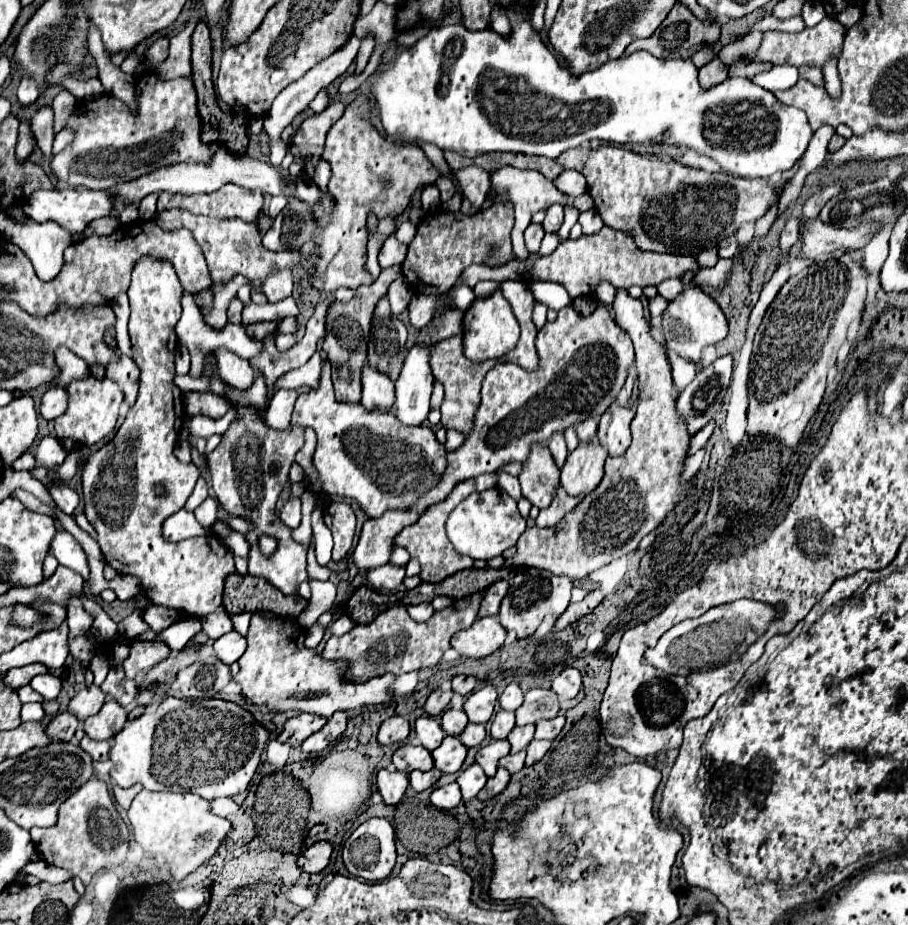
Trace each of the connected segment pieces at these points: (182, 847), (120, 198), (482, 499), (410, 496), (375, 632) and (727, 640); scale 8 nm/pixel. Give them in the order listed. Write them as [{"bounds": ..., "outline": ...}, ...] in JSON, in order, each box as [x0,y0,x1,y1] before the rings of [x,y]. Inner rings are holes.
[{"bounds":[127,790,231,880],"outline":[[[141,790],[133,798],[127,816],[135,842],[143,846],[147,854],[163,856],[175,880],[183,880],[189,872],[197,870],[205,860],[209,860],[231,830],[231,822],[211,814],[209,802],[197,794]]]},{"bounds":[117,150,283,204],"outline":[[[217,150],[213,152],[213,158],[205,164],[205,162],[179,162],[161,170],[155,170],[151,174],[145,174],[133,182],[125,182],[117,186],[117,202],[119,204],[135,204],[141,202],[147,194],[155,192],[171,192],[171,194],[213,194],[215,190],[219,190],[225,184],[237,184],[249,190],[261,190],[261,192],[269,192],[271,196],[277,196],[283,188],[283,178],[279,176],[279,172],[265,162],[259,160],[251,160],[251,158],[237,158],[225,150]]]},{"bounds":[445,488,525,560],"outline":[[[493,488],[469,494],[469,498],[461,500],[459,506],[449,514],[445,530],[449,542],[459,554],[473,560],[489,560],[515,546],[517,538],[525,532],[525,518],[519,514],[517,502],[507,492],[503,492],[501,488]]]},{"bounds":[291,360,447,518],"outline":[[[327,360],[323,362],[319,388],[297,398],[291,424],[317,432],[313,464],[321,476],[323,492],[357,500],[371,518],[385,510],[413,506],[425,490],[437,484],[445,470],[447,450],[435,440],[431,428],[403,426],[391,410],[369,412],[361,404],[337,402]]]},{"bounds":[323,590,485,682],"outline":[[[481,590],[479,594],[469,596],[469,602],[463,610],[455,608],[455,600],[453,600],[449,608],[433,612],[433,616],[427,622],[415,622],[403,606],[391,606],[385,612],[381,612],[373,622],[359,624],[343,636],[331,636],[325,650],[323,650],[323,658],[329,658],[329,660],[331,658],[345,658],[345,660],[349,660],[351,662],[349,672],[351,672],[353,682],[367,682],[373,676],[385,676],[385,674],[399,676],[399,674],[405,674],[405,672],[411,672],[411,670],[421,670],[421,668],[427,668],[427,666],[435,666],[439,662],[439,658],[443,656],[443,652],[451,648],[451,644],[449,644],[451,636],[459,630],[469,628],[475,622],[477,610],[479,610],[479,604],[481,604],[481,594],[485,594],[485,590]]]},{"bounds":[645,600,775,674],"outline":[[[737,600],[729,606],[721,606],[721,612],[717,612],[715,616],[723,616],[723,620],[719,620],[715,624],[699,626],[693,632],[689,632],[673,642],[671,642],[671,634],[661,636],[657,646],[647,650],[645,662],[653,664],[655,668],[669,672],[669,674],[687,674],[689,670],[705,670],[709,662],[725,662],[729,658],[735,658],[739,652],[745,652],[745,648],[749,644],[753,644],[767,630],[771,620],[775,618],[775,610],[773,610],[773,606],[767,606],[763,602]]]}]

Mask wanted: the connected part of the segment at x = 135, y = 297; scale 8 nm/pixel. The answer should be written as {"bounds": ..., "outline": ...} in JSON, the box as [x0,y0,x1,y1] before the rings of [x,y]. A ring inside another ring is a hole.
{"bounds":[81,258,235,618],"outline":[[[141,258],[135,264],[127,294],[131,302],[129,340],[133,360],[141,370],[139,396],[113,440],[83,462],[81,482],[85,516],[97,532],[105,562],[119,574],[137,576],[151,604],[185,610],[187,614],[203,618],[217,612],[223,604],[225,576],[235,572],[233,552],[227,550],[221,540],[217,540],[215,552],[209,544],[209,536],[169,542],[161,534],[165,518],[183,508],[199,478],[199,470],[193,462],[181,464],[173,456],[183,424],[181,390],[173,384],[177,346],[175,324],[181,318],[181,290],[169,262]],[[163,446],[167,446],[167,464],[163,464]],[[155,484],[163,486],[163,494],[155,492]]]}

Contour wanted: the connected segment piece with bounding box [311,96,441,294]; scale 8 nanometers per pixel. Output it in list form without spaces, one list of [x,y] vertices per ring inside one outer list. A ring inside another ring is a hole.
[[[359,96],[329,128],[325,138],[321,160],[331,164],[331,180],[327,190],[333,196],[335,206],[329,214],[329,226],[313,238],[317,248],[317,262],[311,270],[311,286],[323,294],[333,294],[341,286],[355,290],[361,284],[371,284],[373,278],[365,268],[369,214],[375,214],[377,220],[387,216],[399,218],[409,206],[413,192],[417,188],[435,184],[435,180],[441,176],[441,172],[427,160],[421,148],[385,140],[369,122],[369,112],[369,98]]]

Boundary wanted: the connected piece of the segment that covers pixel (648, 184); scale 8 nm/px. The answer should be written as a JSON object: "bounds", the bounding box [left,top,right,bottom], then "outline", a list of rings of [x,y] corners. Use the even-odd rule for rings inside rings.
{"bounds":[443,146,775,254],"outline":[[[579,146],[555,160],[511,152],[483,154],[477,158],[465,158],[457,152],[443,152],[443,156],[453,170],[475,164],[491,174],[501,166],[515,166],[521,170],[537,170],[549,180],[555,180],[563,168],[573,168],[587,178],[587,192],[603,224],[633,234],[637,248],[647,252],[699,254],[701,250],[715,248],[723,238],[735,234],[741,224],[761,218],[775,200],[773,186],[765,184],[761,178],[743,180],[725,172],[691,170],[673,160],[649,160],[617,146],[601,146],[599,150]]]}

